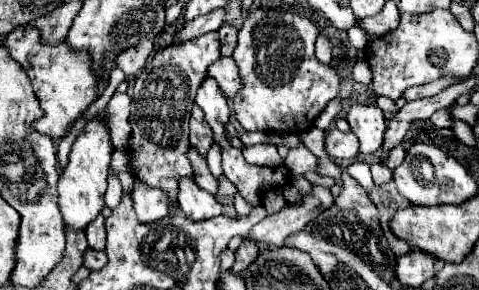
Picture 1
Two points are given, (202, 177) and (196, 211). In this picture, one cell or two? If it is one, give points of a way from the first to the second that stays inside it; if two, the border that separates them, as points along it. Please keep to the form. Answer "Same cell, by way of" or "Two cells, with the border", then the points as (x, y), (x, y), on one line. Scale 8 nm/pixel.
Two cells, with the border (193, 178), (193, 181), (196, 182), (196, 184), (202, 190), (206, 190), (206, 192), (209, 192), (210, 194), (214, 195)

